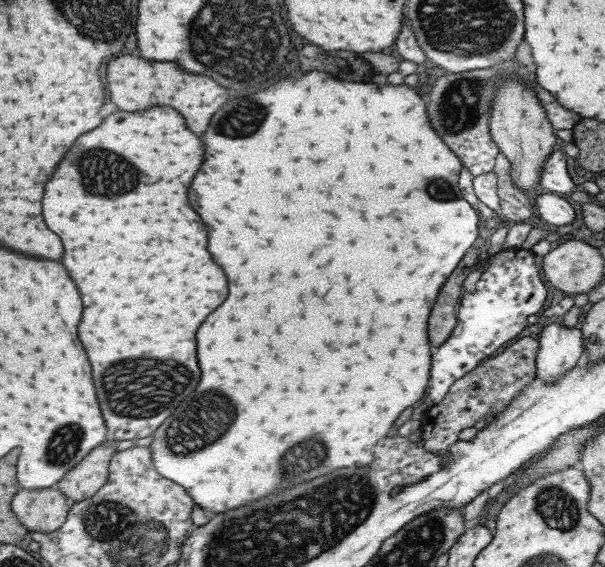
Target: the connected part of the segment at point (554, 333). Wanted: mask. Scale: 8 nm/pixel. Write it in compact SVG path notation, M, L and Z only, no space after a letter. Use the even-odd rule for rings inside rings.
M558 323L543 326L539 334L540 349L536 355L536 375L546 385L556 383L566 371L579 366L584 359L581 330Z

